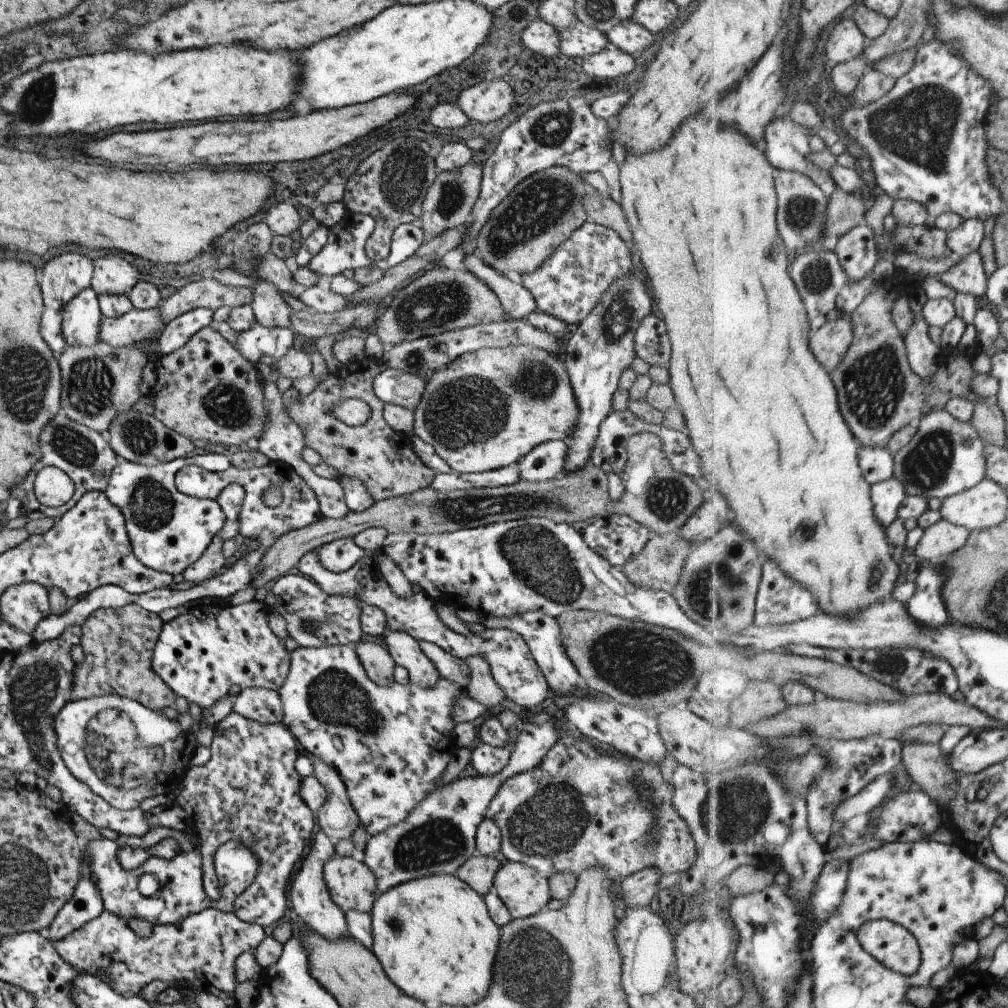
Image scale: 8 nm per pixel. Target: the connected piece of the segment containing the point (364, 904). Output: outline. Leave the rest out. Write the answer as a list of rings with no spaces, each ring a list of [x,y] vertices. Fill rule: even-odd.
[[[336,857],[323,868],[332,900],[344,912],[369,913],[378,896],[374,871],[360,857]]]

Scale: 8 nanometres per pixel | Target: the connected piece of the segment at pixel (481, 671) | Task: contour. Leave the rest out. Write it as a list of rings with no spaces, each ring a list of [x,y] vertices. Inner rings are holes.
[[[476,655],[465,659],[471,670],[471,681],[466,688],[467,696],[487,706],[501,706],[507,698],[504,691],[496,684],[489,662]]]

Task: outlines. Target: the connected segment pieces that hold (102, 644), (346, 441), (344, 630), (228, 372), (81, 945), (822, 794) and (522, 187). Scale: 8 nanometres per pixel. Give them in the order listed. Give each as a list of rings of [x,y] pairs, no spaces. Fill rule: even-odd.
[[[137,604],[122,608],[96,609],[81,624],[81,645],[86,659],[75,664],[71,698],[89,699],[100,695],[120,695],[138,701],[153,711],[174,707],[175,692],[154,672],[151,665],[154,647],[158,642],[164,622],[158,614],[148,612]]]
[[[364,357],[340,368],[338,374],[329,374],[324,381],[309,395],[301,396],[286,408],[291,419],[295,420],[304,431],[305,443],[314,448],[327,465],[334,467],[340,476],[349,476],[365,484],[374,502],[390,497],[409,495],[417,490],[430,487],[436,472],[422,462],[414,452],[411,440],[404,433],[395,431],[384,420],[382,402],[375,395],[373,380],[384,372],[386,366],[383,358]],[[342,398],[360,398],[370,407],[370,417],[362,425],[348,426],[334,418],[333,404]]]
[[[285,574],[269,585],[276,603],[272,609],[280,613],[287,622],[289,636],[300,647],[318,648],[328,645],[354,646],[363,636],[361,612],[363,602],[352,595],[331,595],[306,576]]]
[[[214,326],[202,328],[178,350],[162,355],[154,363],[156,384],[150,392],[153,400],[153,415],[168,428],[193,440],[208,440],[226,446],[242,446],[250,437],[259,438],[265,427],[264,391],[261,378],[252,364],[240,351],[219,335]]]
[[[207,908],[199,913],[194,913],[185,918],[182,922],[178,924],[167,924],[167,925],[156,925],[153,927],[153,932],[150,937],[141,937],[136,934],[122,919],[119,919],[116,915],[109,913],[108,911],[102,911],[102,914],[98,916],[97,919],[91,920],[88,924],[85,924],[82,928],[79,928],[77,931],[74,931],[72,934],[69,934],[67,937],[64,937],[62,940],[59,940],[54,944],[55,949],[58,951],[58,954],[62,957],[63,961],[66,961],[68,964],[71,964],[73,967],[79,969],[82,973],[86,975],[98,975],[100,972],[105,973],[105,976],[109,976],[109,985],[112,987],[112,990],[123,996],[124,998],[129,999],[130,997],[135,997],[136,995],[140,996],[141,990],[147,985],[150,984],[153,980],[161,980],[170,983],[171,985],[178,980],[178,982],[186,982],[186,986],[200,986],[200,988],[194,988],[196,992],[198,990],[209,992],[219,996],[221,999],[225,999],[231,1002],[235,994],[237,987],[236,977],[235,977],[235,960],[243,953],[248,951],[253,951],[259,944],[264,940],[265,934],[264,929],[256,923],[247,923],[241,921],[233,912],[226,913],[218,909]]]
[[[872,735],[863,739],[826,739],[827,743],[820,747],[821,751],[831,762],[831,767],[817,780],[811,788],[809,799],[809,825],[813,835],[818,842],[826,849],[830,839],[835,834],[835,814],[837,808],[845,800],[855,797],[875,780],[879,779],[878,774],[885,772],[890,774],[902,763],[904,746],[897,738],[886,738],[880,735]]]
[[[552,167],[526,178],[489,214],[488,220],[476,234],[478,258],[498,273],[514,270],[520,276],[534,272],[570,235],[587,222],[585,207],[588,204],[585,194],[590,186],[583,180],[582,174],[570,172],[564,167]]]

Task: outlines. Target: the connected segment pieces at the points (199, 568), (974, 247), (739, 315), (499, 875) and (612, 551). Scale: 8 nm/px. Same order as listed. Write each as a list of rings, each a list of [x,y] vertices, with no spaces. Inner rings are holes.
[[[220,534],[214,535],[202,556],[182,573],[185,580],[204,583],[205,580],[214,577],[216,572],[225,566],[224,562],[226,562],[226,559],[222,555],[222,544],[224,544],[224,541]]]
[[[967,219],[956,230],[949,232],[949,247],[959,258],[978,251],[986,238],[986,224],[982,219]]]
[[[702,116],[688,118],[686,124],[682,124],[680,130],[674,134],[674,138],[676,140],[672,140],[658,152],[650,152],[644,156],[626,156],[624,164],[620,166],[620,184],[622,184],[622,208],[634,234],[634,244],[640,254],[640,260],[646,268],[646,274],[650,276],[654,300],[656,306],[660,308],[660,314],[666,322],[668,336],[672,342],[672,358],[668,366],[672,384],[669,384],[669,387],[675,396],[677,406],[685,416],[686,434],[700,456],[704,476],[698,474],[698,479],[704,486],[706,478],[706,482],[710,484],[710,488],[706,490],[710,493],[718,492],[720,484],[720,492],[726,494],[736,512],[736,524],[757,542],[762,552],[766,552],[765,558],[776,561],[796,582],[814,592],[814,596],[822,600],[824,612],[830,614],[838,612],[842,616],[848,616],[866,610],[872,604],[882,602],[894,594],[894,590],[898,588],[896,584],[900,580],[902,568],[899,562],[894,560],[892,554],[894,546],[888,542],[888,534],[874,512],[873,484],[868,482],[860,466],[860,442],[856,440],[848,422],[842,416],[838,404],[838,390],[832,382],[830,372],[820,364],[810,346],[810,338],[814,332],[809,308],[801,295],[797,281],[794,282],[793,275],[790,276],[788,262],[793,260],[794,254],[786,248],[786,242],[778,232],[775,166],[766,158],[766,154],[762,154],[762,150],[758,150],[758,146],[752,146],[752,142],[736,128],[724,128],[720,122],[718,124],[704,122]]]
[[[516,861],[500,866],[493,878],[493,889],[513,919],[521,919],[547,908],[551,900],[549,879],[535,868]]]
[[[610,511],[593,521],[581,534],[584,542],[619,568],[639,555],[652,534],[647,526],[628,515]]]

